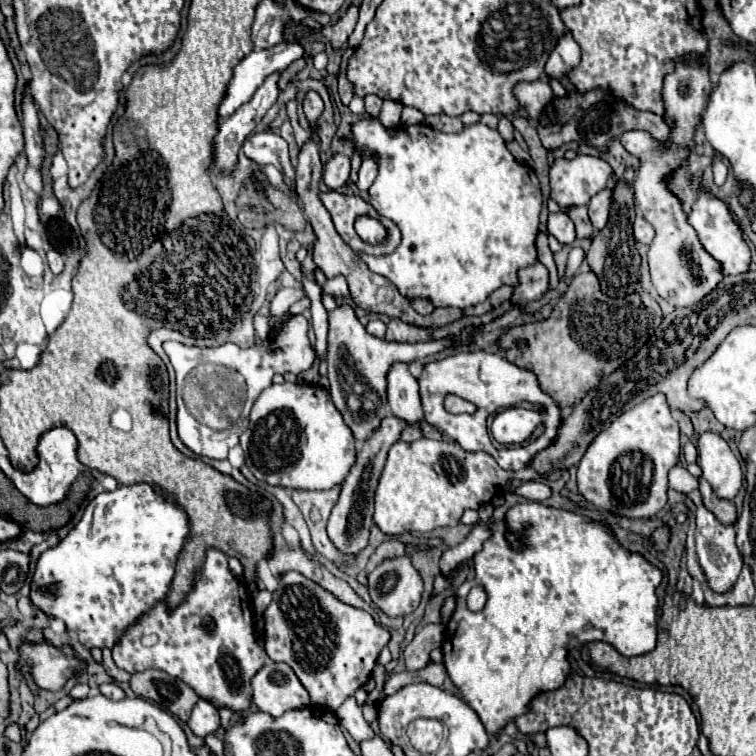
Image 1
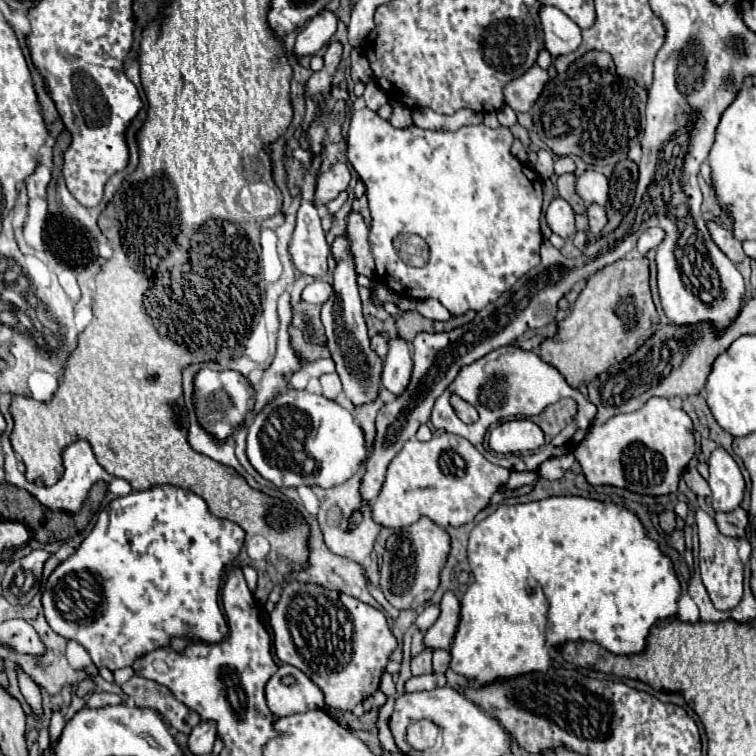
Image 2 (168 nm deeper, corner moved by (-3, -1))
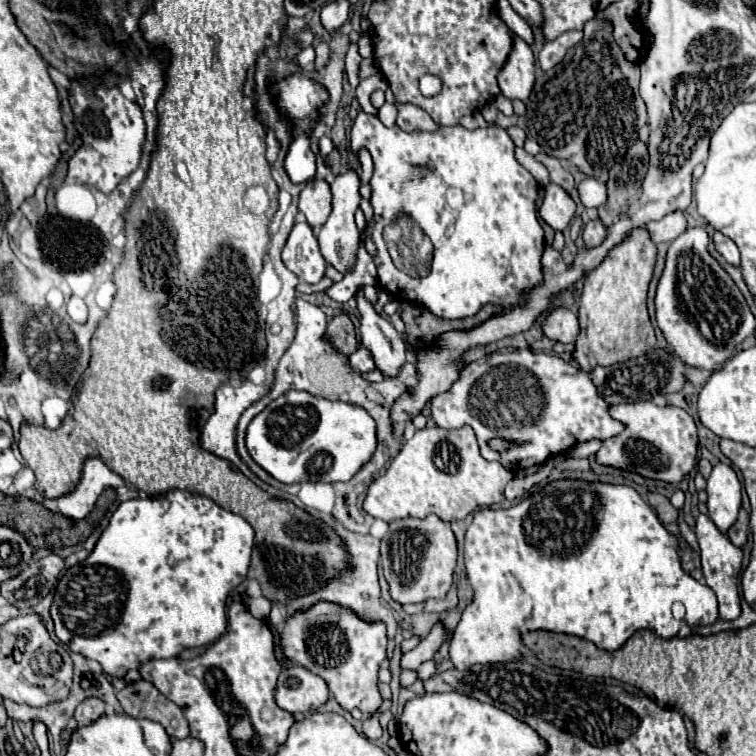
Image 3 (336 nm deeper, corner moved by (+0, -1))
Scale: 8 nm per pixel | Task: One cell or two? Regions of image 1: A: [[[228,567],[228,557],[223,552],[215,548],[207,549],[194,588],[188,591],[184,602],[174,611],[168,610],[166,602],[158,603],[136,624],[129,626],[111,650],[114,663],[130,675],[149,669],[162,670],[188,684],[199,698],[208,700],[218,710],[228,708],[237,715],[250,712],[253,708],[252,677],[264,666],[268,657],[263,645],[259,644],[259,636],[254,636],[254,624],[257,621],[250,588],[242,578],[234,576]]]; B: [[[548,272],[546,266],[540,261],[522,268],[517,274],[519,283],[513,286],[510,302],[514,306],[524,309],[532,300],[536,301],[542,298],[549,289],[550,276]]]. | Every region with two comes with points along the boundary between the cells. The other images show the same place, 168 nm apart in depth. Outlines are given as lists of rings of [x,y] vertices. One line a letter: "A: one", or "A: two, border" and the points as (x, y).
A: one
B: one

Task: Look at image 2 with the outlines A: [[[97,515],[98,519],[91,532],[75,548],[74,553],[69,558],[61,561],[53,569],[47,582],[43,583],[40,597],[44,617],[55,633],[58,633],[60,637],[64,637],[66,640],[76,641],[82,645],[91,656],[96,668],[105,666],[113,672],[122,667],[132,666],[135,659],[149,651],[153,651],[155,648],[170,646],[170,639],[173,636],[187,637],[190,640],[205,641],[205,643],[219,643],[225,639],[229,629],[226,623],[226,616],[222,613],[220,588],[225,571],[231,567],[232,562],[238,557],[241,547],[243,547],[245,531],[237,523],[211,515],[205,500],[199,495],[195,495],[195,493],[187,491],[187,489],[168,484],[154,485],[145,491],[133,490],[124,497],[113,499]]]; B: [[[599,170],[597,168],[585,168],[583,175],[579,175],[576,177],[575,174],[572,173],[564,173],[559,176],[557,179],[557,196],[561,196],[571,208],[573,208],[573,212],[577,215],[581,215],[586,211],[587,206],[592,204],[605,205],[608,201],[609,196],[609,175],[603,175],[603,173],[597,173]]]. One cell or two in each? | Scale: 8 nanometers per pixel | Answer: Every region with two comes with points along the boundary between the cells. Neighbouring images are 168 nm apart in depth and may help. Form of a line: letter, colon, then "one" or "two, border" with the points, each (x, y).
A: one
B: two, border (576, 177), (574, 181), (575, 192), (586, 206)

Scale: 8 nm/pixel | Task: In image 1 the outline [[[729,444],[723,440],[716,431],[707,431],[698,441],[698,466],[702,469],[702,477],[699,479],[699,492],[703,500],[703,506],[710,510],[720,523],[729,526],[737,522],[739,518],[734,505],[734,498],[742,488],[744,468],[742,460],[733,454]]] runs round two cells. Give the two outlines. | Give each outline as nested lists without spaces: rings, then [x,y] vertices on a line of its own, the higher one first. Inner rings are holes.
[[[707,431],[698,441],[697,463],[714,494],[721,500],[733,501],[742,488],[744,468],[728,445],[716,431]]]
[[[702,477],[699,479],[699,490],[702,494],[703,506],[706,507],[707,510],[710,510],[720,523],[729,526],[737,522],[739,517],[734,501],[721,500],[721,498],[718,498],[712,491],[710,484]]]

